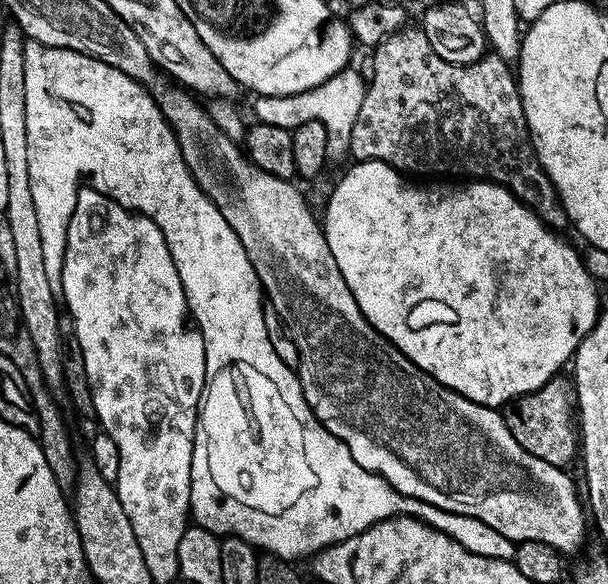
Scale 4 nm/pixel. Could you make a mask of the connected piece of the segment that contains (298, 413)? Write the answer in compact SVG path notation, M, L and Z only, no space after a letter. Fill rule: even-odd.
M25 40L24 54L26 55L26 163L30 171L30 192L34 194L34 208L38 214L38 232L42 238L42 256L45 261L46 275L50 278L50 287L58 295L62 294L62 263L66 251L68 224L72 218L72 209L76 205L78 191L85 185L87 188L97 189L100 193L105 193L110 199L114 199L119 205L132 210L133 213L140 213L144 217L150 218L154 223L158 223L158 227L166 239L166 247L170 247L174 267L180 269L182 291L188 298L189 314L194 318L197 326L204 325L200 327L202 327L204 334L206 375L204 376L204 396L200 399L200 407L196 415L196 438L194 439L192 470L190 471L190 479L192 480L190 487L191 520L217 535L241 537L242 540L255 545L257 550L272 553L275 557L281 557L282 560L292 563L297 560L295 557L311 558L322 549L328 549L340 541L345 541L362 531L366 531L374 523L403 515L405 517L417 517L418 520L426 521L434 528L441 529L443 533L450 535L458 543L462 543L462 547L474 551L474 555L493 557L499 561L512 561L516 556L516 545L510 539L506 539L506 535L498 535L498 531L494 531L494 527L486 527L486 523L473 517L447 513L430 503L422 503L422 499L403 497L394 487L390 487L390 483L386 483L386 479L382 479L377 473L371 473L358 467L358 463L354 463L354 455L350 455L346 443L342 443L337 437L330 435L330 431L324 429L324 424L316 418L312 413L312 408L306 403L297 370L291 365L282 363L282 359L278 359L278 354L274 352L273 345L268 341L268 332L262 323L260 278L253 274L252 263L245 258L244 247L240 245L238 235L234 235L230 223L226 223L220 208L198 187L194 175L182 159L182 151L178 147L178 139L174 135L174 131L168 126L168 120L161 115L151 93L130 75L118 71L118 67L114 67L110 63L102 63L97 57L79 53L73 49L59 49L58 47L43 45L37 41Z

